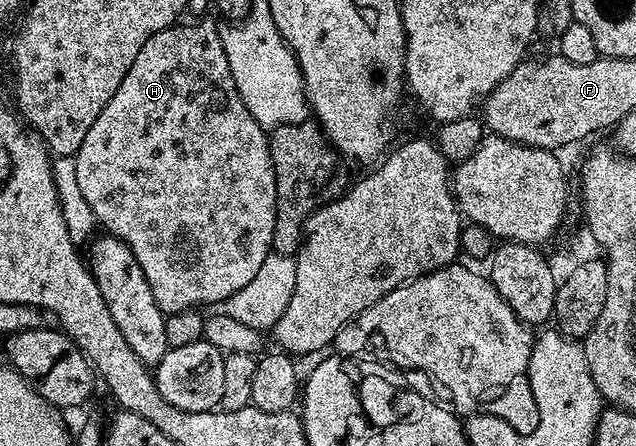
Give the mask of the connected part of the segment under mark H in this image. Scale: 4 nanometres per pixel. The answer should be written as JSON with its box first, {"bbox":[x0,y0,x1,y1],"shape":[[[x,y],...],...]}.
{"bbox":[75,21,276,315],"shape":[[[207,21],[189,22],[189,27],[173,25],[154,33],[146,45],[142,45],[142,53],[134,57],[134,65],[122,77],[122,85],[118,85],[118,93],[110,97],[106,109],[98,113],[98,121],[90,125],[90,133],[86,133],[86,141],[75,153],[78,188],[82,197],[93,211],[97,224],[107,234],[122,241],[134,253],[138,265],[142,265],[142,273],[146,273],[146,281],[150,285],[150,293],[154,293],[154,301],[158,301],[158,309],[165,315],[182,313],[203,308],[203,303],[223,304],[238,289],[244,288],[254,273],[262,269],[262,261],[272,251],[274,237],[274,221],[276,220],[276,178],[270,161],[268,135],[265,128],[254,121],[250,109],[242,101],[238,93],[238,85],[234,85],[234,77],[230,73],[230,61],[226,61],[226,49],[222,49],[222,41],[217,24]]]}

